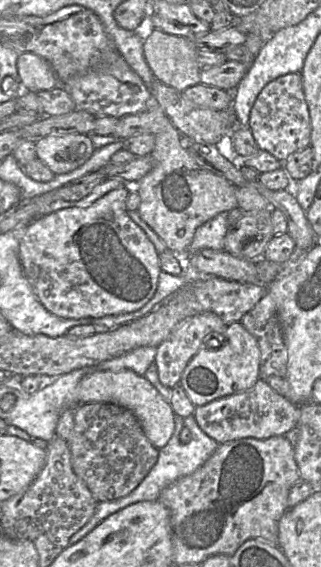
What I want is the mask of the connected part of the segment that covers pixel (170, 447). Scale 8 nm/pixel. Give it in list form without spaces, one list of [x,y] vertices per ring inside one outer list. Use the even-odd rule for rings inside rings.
[[[194,415],[184,418],[184,423],[175,420],[175,427],[173,434],[168,441],[168,443],[160,448],[158,451],[158,458],[155,465],[151,468],[149,473],[140,482],[140,484],[132,490],[128,495],[111,501],[98,502],[96,510],[90,520],[74,535],[71,536],[69,540],[69,545],[75,544],[91,530],[93,530],[99,523],[101,523],[109,515],[119,511],[120,509],[137,502],[141,501],[153,501],[159,498],[160,493],[164,488],[178,480],[183,476],[187,476],[194,471],[196,471],[200,466],[202,466],[209,457],[218,448],[219,443],[214,439],[210,438],[205,434],[198,426]],[[187,427],[191,433],[191,439],[188,443],[181,443],[179,435],[181,429]]]

